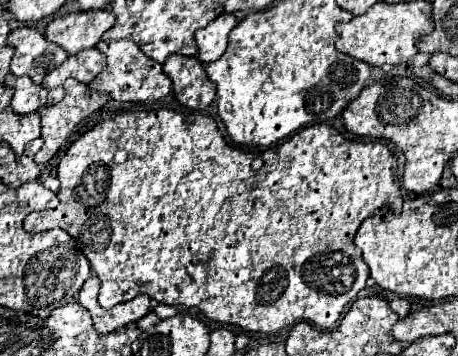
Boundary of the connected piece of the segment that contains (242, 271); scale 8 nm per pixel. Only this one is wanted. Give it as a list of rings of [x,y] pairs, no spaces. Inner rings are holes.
[[[150,109],[150,111],[126,111],[122,115],[102,119],[82,137],[78,137],[66,155],[58,163],[58,179],[60,205],[52,211],[30,213],[24,219],[24,229],[30,233],[48,231],[52,227],[62,227],[68,231],[80,245],[82,253],[88,257],[92,271],[98,275],[102,287],[98,301],[104,309],[112,309],[118,303],[130,301],[136,295],[144,293],[166,305],[182,305],[182,307],[198,307],[208,319],[218,323],[232,323],[246,331],[270,333],[288,325],[296,325],[300,321],[310,321],[322,329],[330,329],[342,315],[344,307],[358,295],[358,291],[366,285],[368,265],[362,259],[362,251],[354,247],[354,235],[360,223],[366,217],[372,217],[374,211],[388,207],[396,213],[402,211],[402,189],[398,183],[398,159],[396,155],[380,141],[352,141],[344,139],[334,127],[328,125],[310,125],[294,133],[292,137],[276,143],[268,149],[258,151],[242,151],[240,147],[232,147],[218,131],[216,121],[210,115],[200,115],[196,111],[182,115],[174,109]],[[120,149],[126,153],[126,159],[120,163]]]

